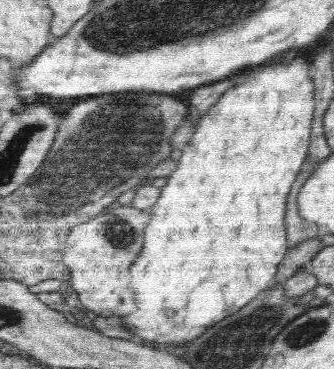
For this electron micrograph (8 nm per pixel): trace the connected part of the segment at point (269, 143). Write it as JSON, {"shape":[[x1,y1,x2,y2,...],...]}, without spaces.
{"shape":[[304,57,292,59,290,64,268,63,260,65,254,69,248,69,246,81,234,85,201,116,200,123,196,125,196,131,190,136,188,147,181,149,182,155,177,161,176,171,167,178,166,185,161,187,160,197,156,203,148,209,151,219,144,235,144,249,138,261,130,267,132,275,132,291,136,293,138,301,138,311,122,316,122,324,132,332,138,335,146,342,154,342,156,347,166,351,178,351,184,348,186,342,194,340,196,336,204,333,209,327,212,327,218,320,224,319,233,313,236,313,242,306,250,303,260,292,269,288,280,262,284,259,289,250,286,228,285,213,287,210,287,195,291,191,292,183,296,181,301,173,303,164,307,161,307,149,310,141,312,119,315,111,314,87,311,78,313,68,312,64]]}

